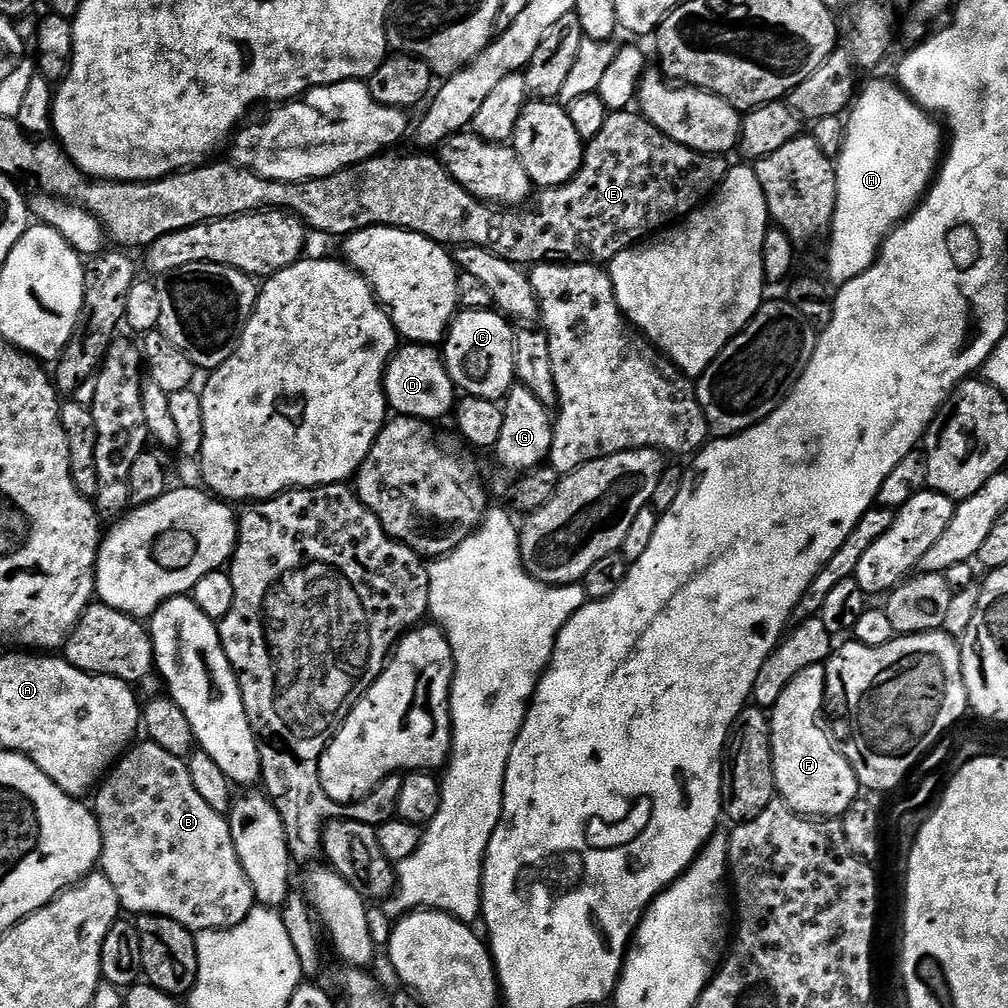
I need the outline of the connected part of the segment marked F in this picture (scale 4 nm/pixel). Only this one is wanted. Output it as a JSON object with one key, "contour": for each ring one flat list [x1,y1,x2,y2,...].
{"contour":[[815,664,786,690,770,709,772,722,772,761,779,799,787,802,800,816,840,818,861,795,860,780,852,769,851,759,832,745,820,715,824,712,824,695,828,692,828,672,824,664]]}

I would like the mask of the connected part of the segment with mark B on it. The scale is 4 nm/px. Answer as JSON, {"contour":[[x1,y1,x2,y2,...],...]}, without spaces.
{"contour":[[137,743,131,750,125,752,116,761,103,783,95,789,96,804,94,803,94,811,104,847,104,853,100,855,99,867,104,876,110,878,110,886,114,886,114,891,118,894,118,902,125,913,136,912,135,914,140,916,165,916,174,922,178,922,193,934,206,930,220,930,238,926,238,922,242,922,242,918,246,918,250,914,250,910,257,907,257,903,254,898,254,890,250,890,250,882,242,870,242,862,238,862,238,854,234,850,234,838,230,834,230,826,225,813,215,812,204,801,202,794,198,794,198,790,194,790,194,781,190,778,190,770,181,757,170,754,170,750,162,750,162,746,157,744,143,743]]}

